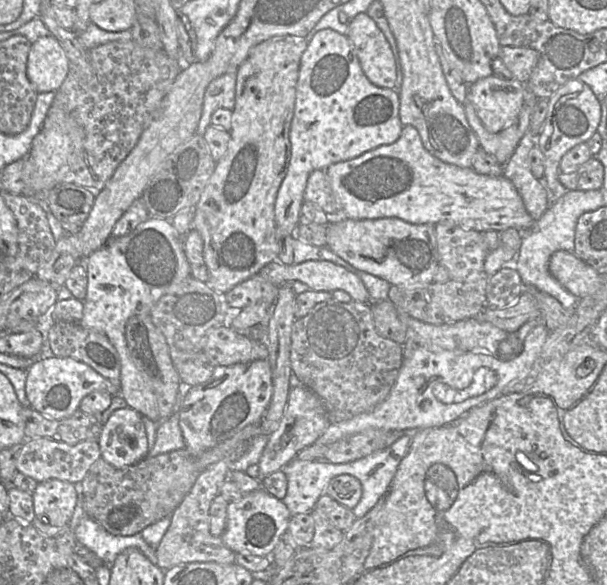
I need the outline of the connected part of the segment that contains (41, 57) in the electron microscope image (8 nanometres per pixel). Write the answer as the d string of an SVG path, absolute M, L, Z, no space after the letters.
M53 35L32 43L27 59L27 77L38 93L56 92L69 72L65 51Z

